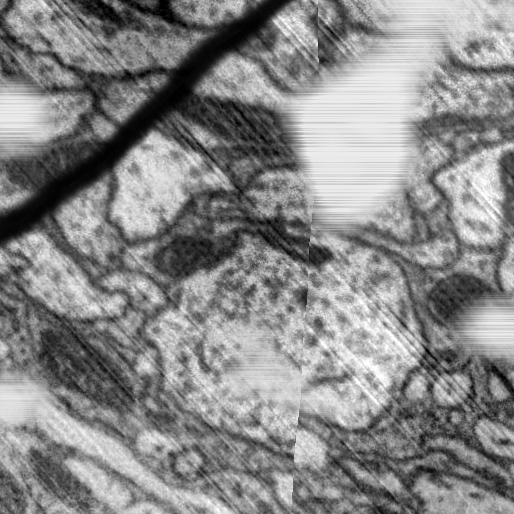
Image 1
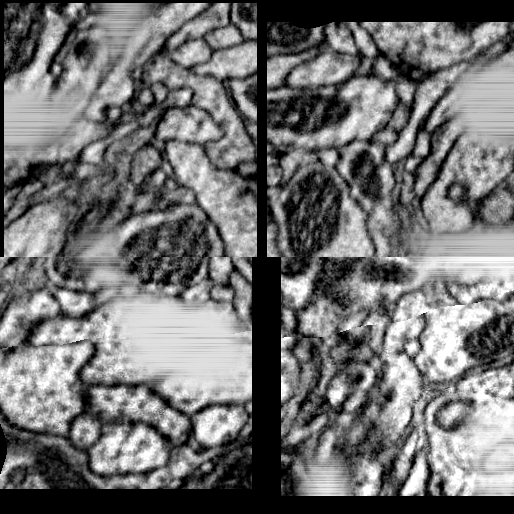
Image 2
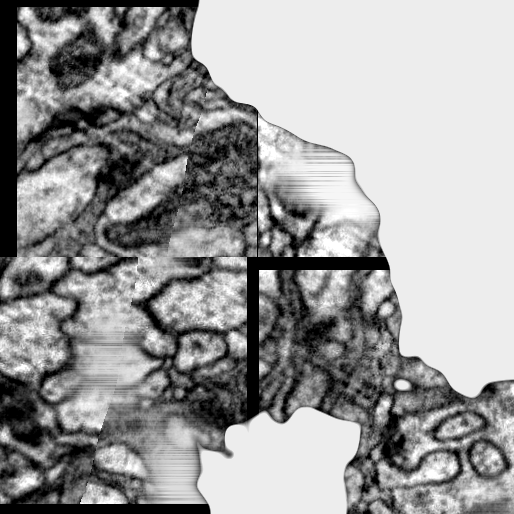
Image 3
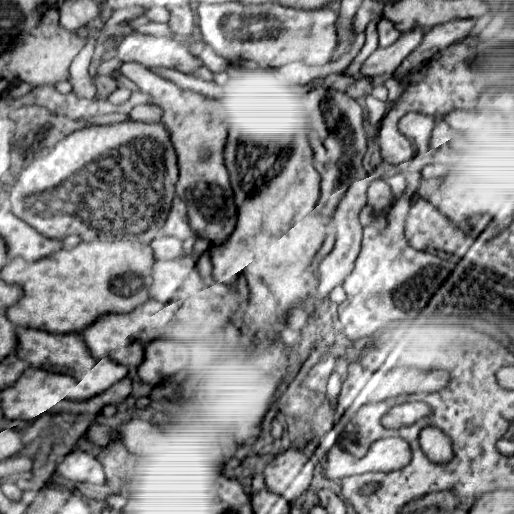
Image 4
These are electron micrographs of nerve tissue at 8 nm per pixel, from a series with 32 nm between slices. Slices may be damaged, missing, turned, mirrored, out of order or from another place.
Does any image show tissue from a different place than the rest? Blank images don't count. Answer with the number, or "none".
1

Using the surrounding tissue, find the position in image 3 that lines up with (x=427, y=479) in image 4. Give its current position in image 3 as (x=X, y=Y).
(x=478, y=490)

